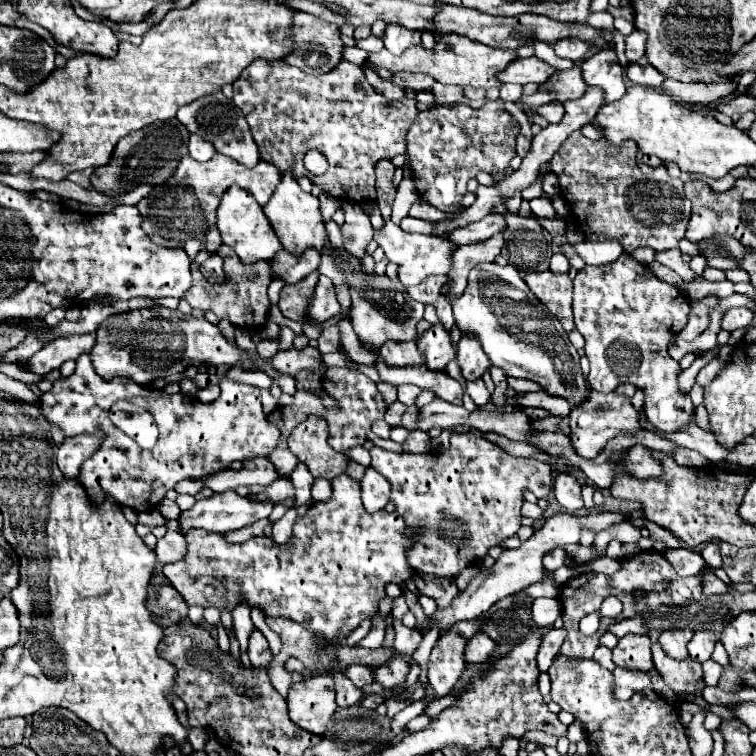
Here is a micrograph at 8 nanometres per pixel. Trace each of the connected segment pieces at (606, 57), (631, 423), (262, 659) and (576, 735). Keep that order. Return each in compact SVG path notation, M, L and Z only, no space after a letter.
M610 46L600 48L594 56L586 58L582 64L582 76L586 84L596 84L604 90L604 102L614 102L624 96L626 84L622 78L624 70L618 64L616 50Z
M590 388L588 398L584 402L580 402L576 408L572 408L572 412L570 412L570 428L572 428L570 438L572 438L572 444L580 456L594 458L620 432L630 432L630 434L640 432L642 430L640 424L642 424L640 412L632 406L628 396L616 394L616 392L610 392L610 394L594 392Z
M254 630L250 634L250 646L248 646L248 658L254 664L254 668L258 670L268 670L270 662L272 662L272 652L268 648L268 642L264 638L262 632Z
M575 720L574 723L568 727L566 737L572 743L577 743L586 739L585 726L578 720Z

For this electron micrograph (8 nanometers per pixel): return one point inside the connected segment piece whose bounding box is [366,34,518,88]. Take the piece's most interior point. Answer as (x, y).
(454, 60)

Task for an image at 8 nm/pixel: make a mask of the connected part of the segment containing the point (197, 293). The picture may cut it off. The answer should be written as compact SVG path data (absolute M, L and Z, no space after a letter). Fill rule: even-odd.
M224 256L224 282L210 282L202 276L198 264L192 264L192 288L186 292L186 300L192 308L200 310L212 310L220 320L228 320L236 326L248 328L248 330L258 330L266 324L266 312L270 308L268 300L268 284L272 282L272 270L270 262L256 262L256 264L242 264L238 256Z

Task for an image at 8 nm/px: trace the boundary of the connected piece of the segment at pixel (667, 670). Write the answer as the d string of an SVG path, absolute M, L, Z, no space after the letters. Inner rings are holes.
M652 644L652 658L654 668L660 672L664 682L676 692L676 694L700 694L702 684L702 666L694 660L668 660L664 656L664 650L660 644Z

